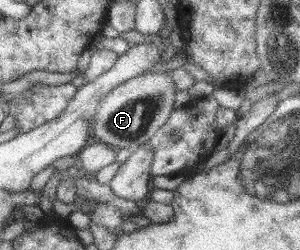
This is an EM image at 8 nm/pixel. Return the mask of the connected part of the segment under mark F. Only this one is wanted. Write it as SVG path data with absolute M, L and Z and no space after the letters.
M144 72L117 85L100 100L100 106L90 120L92 140L117 148L135 150L146 144L168 120L173 111L176 87L166 72Z

